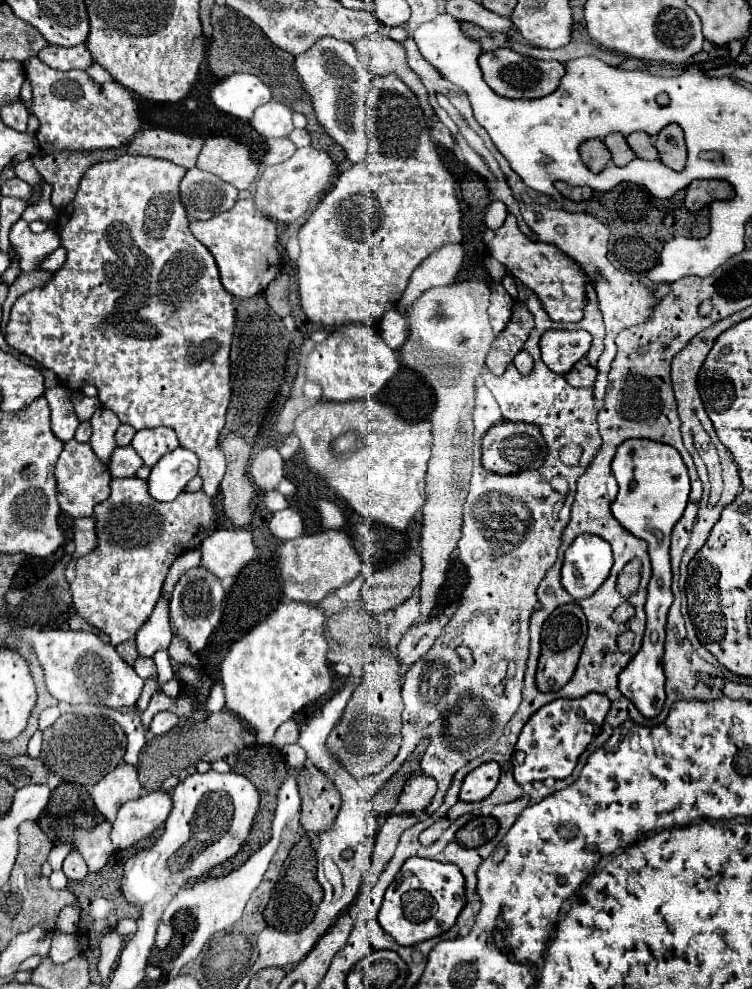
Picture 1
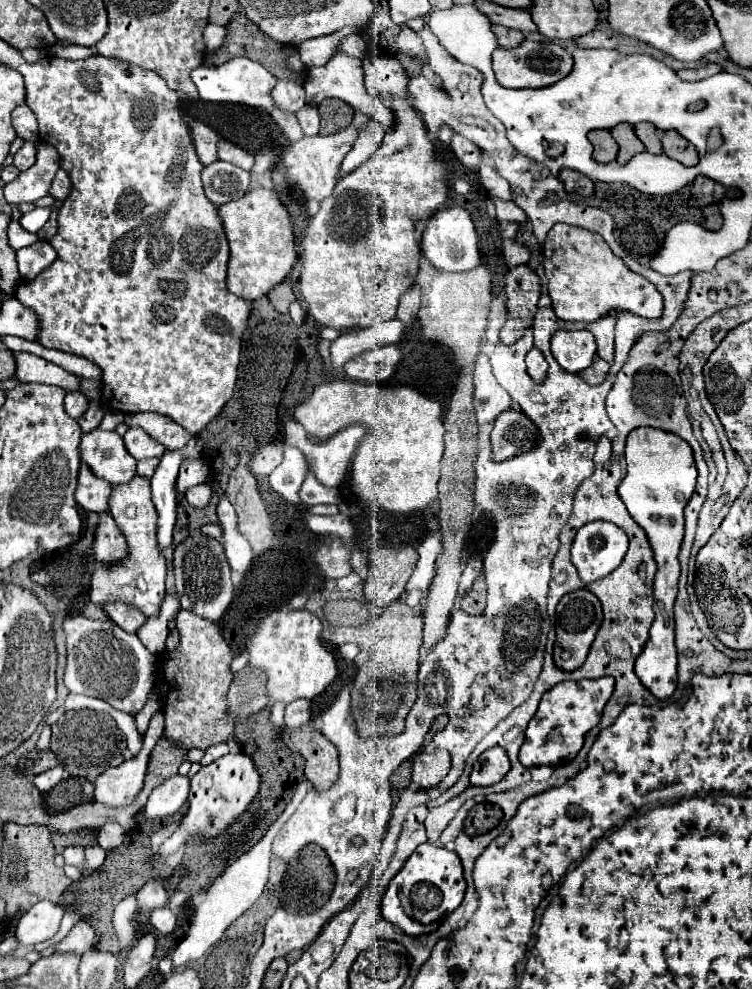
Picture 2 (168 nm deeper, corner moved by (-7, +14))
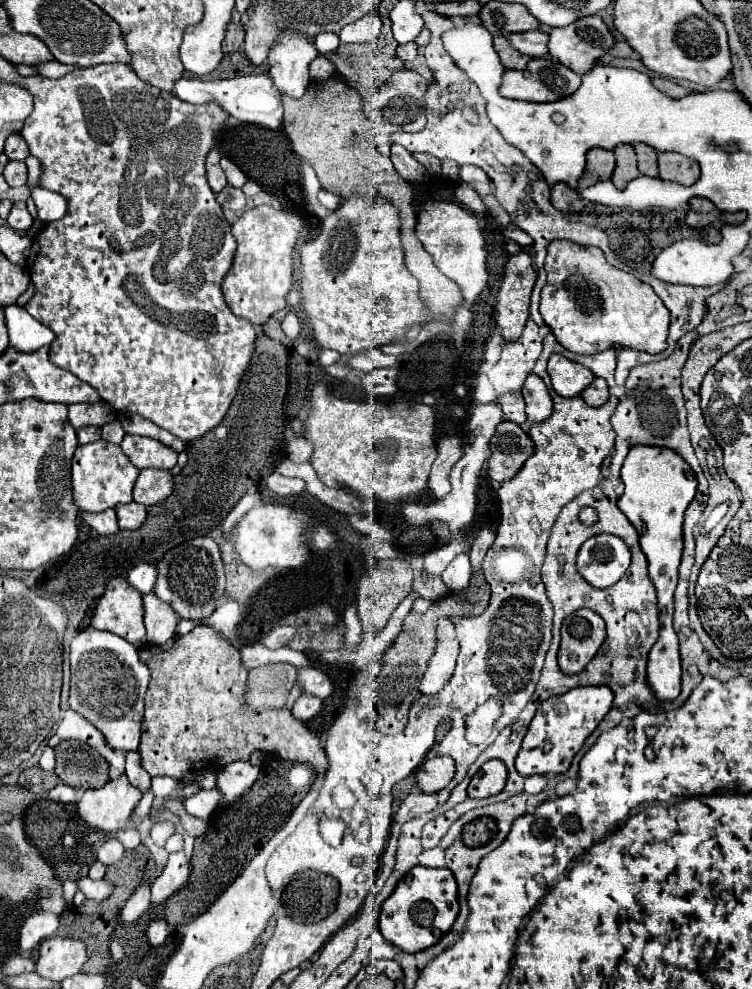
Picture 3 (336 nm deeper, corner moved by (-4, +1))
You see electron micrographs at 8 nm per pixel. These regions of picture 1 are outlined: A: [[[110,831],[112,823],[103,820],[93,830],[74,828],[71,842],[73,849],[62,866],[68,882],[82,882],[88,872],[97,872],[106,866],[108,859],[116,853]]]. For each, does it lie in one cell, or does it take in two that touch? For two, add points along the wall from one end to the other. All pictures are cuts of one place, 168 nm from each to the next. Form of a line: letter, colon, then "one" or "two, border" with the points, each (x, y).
A: two, border (73, 849), (83, 858), (88, 871)

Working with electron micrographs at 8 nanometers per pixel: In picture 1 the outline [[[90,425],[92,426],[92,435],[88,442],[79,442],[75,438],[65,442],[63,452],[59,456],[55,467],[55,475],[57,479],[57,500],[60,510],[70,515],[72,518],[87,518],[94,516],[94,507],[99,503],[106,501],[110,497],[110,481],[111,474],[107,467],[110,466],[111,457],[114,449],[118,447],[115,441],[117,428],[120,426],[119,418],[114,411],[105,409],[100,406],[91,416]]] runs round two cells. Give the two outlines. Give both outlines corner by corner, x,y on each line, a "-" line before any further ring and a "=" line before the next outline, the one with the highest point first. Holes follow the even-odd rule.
100,406
91,416
90,425
92,426
92,435
88,442
100,464
107,468
110,466
114,449
118,447
115,435
120,426
119,418
114,411
=
75,438
65,442
63,452
55,467
57,479
57,500
60,510
72,518
94,516
94,507
110,497
111,474
100,464
89,442
79,442

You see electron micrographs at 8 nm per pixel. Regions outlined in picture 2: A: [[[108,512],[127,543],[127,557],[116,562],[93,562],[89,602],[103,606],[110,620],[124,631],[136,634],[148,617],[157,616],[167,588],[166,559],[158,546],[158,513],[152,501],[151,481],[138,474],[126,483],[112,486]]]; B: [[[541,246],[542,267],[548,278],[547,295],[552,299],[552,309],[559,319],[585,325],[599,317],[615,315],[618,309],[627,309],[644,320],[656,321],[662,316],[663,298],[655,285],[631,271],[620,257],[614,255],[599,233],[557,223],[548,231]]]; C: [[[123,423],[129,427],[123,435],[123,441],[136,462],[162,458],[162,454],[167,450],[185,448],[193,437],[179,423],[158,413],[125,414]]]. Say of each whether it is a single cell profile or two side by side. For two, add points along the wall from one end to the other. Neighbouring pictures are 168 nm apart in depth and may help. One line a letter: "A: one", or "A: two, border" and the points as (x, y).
A: two, border (102, 605), (114, 601), (124, 602), (139, 610), (146, 618)
B: one
C: two, border (129, 428), (136, 426), (141, 428), (167, 449)

